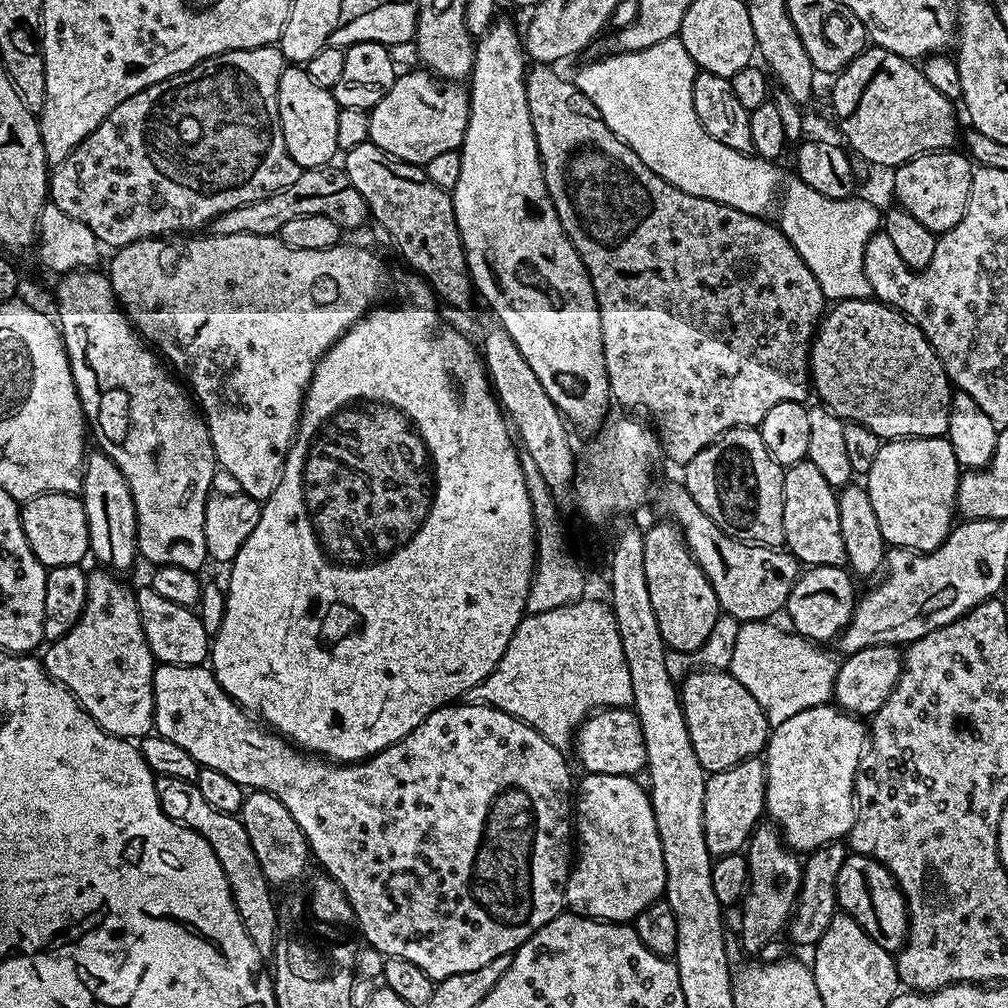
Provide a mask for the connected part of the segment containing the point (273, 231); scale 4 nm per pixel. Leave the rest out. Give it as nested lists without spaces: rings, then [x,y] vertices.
[[[335,167],[305,168],[300,177],[286,190],[278,190],[278,194],[270,194],[270,198],[262,198],[258,202],[250,202],[246,206],[238,206],[234,210],[223,212],[211,221],[210,232],[214,236],[230,234],[258,234],[259,236],[275,236],[294,218],[306,218],[306,214],[322,214],[330,218],[341,229],[360,228],[369,223],[368,204],[354,190],[350,178],[342,170],[335,172]]]

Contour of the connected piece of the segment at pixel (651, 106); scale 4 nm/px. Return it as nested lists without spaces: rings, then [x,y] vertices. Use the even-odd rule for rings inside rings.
[[[680,39],[658,42],[658,46],[641,52],[611,55],[586,65],[574,76],[579,95],[584,95],[593,104],[591,107],[604,125],[628,144],[654,174],[678,190],[698,198],[710,198],[751,216],[760,216],[766,197],[758,192],[758,184],[770,178],[773,161],[730,150],[730,146],[722,146],[722,142],[710,138],[710,134],[702,130],[698,114],[694,114],[692,93],[698,69]]]

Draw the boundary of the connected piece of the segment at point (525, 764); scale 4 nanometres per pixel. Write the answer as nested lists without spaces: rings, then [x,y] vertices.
[[[157,663],[152,669],[152,693],[154,694],[154,732],[162,738],[170,738],[199,762],[201,768],[219,770],[226,778],[234,778],[246,790],[271,792],[290,810],[294,822],[308,839],[311,855],[321,864],[323,871],[342,886],[346,898],[356,915],[356,927],[363,943],[378,950],[385,958],[405,959],[418,966],[433,982],[450,978],[450,974],[466,974],[466,970],[478,970],[494,958],[516,951],[520,945],[539,928],[546,926],[555,916],[565,911],[564,887],[568,881],[570,865],[574,860],[574,780],[568,773],[565,753],[550,746],[538,730],[524,721],[492,708],[489,704],[453,702],[434,710],[406,738],[394,742],[386,750],[359,762],[333,762],[296,747],[291,740],[284,739],[279,732],[261,726],[239,704],[235,704],[216,681],[211,667],[174,666]]]

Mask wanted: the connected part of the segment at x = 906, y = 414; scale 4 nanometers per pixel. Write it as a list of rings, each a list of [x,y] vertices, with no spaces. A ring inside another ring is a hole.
[[[875,298],[841,300],[823,317],[810,349],[810,384],[827,408],[845,422],[868,427],[881,441],[917,436],[947,437],[954,391],[942,362],[922,330]]]

